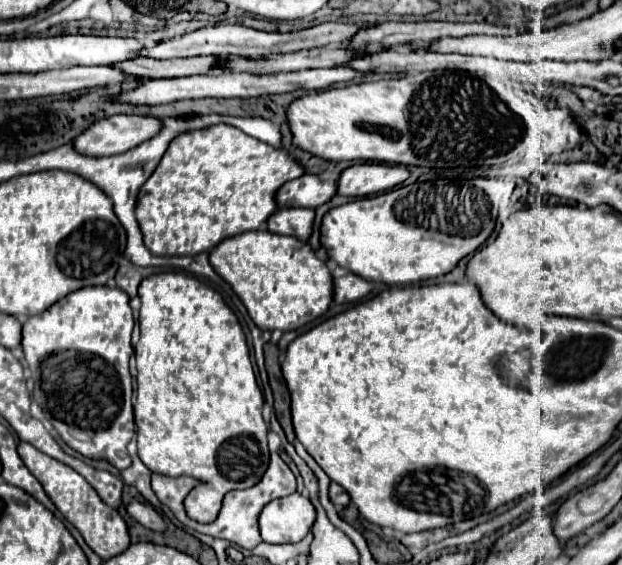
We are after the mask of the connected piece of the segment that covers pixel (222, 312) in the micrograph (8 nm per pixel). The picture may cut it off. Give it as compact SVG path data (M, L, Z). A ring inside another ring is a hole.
M182 272L148 276L142 280L138 296L142 300L140 342L136 346L138 390L134 404L138 456L152 472L166 476L186 474L200 480L184 506L192 520L212 522L226 492L254 486L268 468L268 426L262 418L264 400L252 370L246 336L222 296L194 276Z

